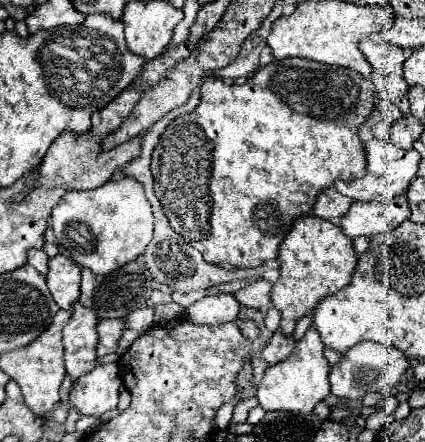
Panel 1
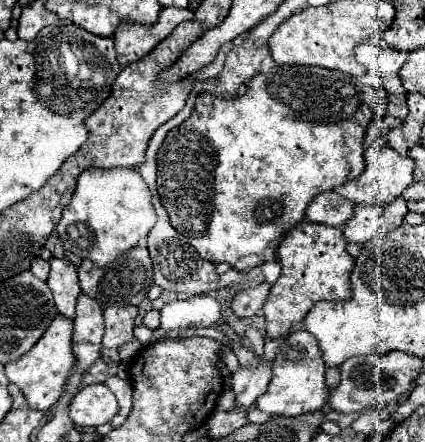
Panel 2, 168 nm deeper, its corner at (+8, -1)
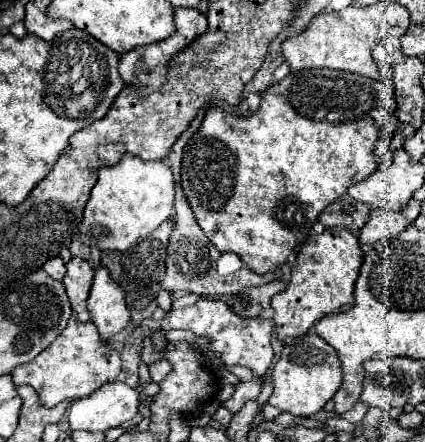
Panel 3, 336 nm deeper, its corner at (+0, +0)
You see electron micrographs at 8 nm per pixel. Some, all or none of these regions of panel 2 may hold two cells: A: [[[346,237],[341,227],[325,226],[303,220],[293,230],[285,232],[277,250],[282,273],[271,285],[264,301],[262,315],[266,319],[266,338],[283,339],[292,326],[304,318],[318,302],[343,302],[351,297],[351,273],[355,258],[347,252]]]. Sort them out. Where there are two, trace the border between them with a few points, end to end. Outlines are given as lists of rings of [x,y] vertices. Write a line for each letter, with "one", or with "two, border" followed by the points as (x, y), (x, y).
A: one

